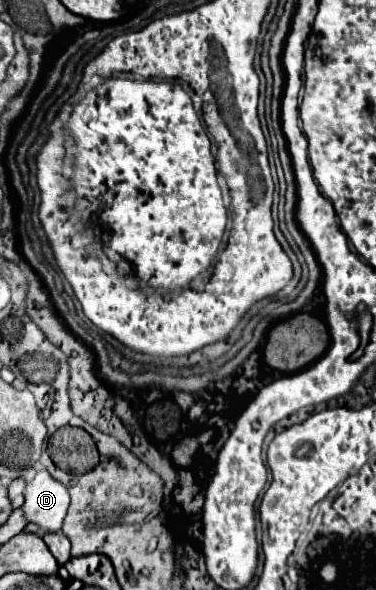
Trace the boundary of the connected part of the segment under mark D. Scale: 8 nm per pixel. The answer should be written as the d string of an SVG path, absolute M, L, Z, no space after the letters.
M48 470L36 472L26 484L24 512L28 522L36 522L44 532L56 532L62 528L62 520L68 512L70 496L64 484L54 480Z

